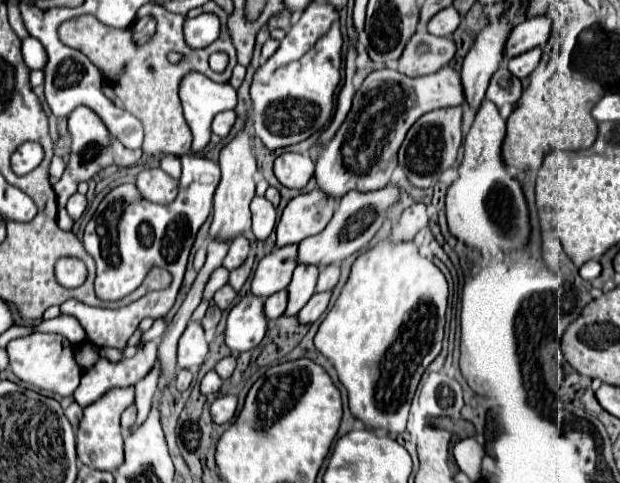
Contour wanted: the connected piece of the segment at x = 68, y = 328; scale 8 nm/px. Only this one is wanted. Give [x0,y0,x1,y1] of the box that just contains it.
[27,314,85,344]

